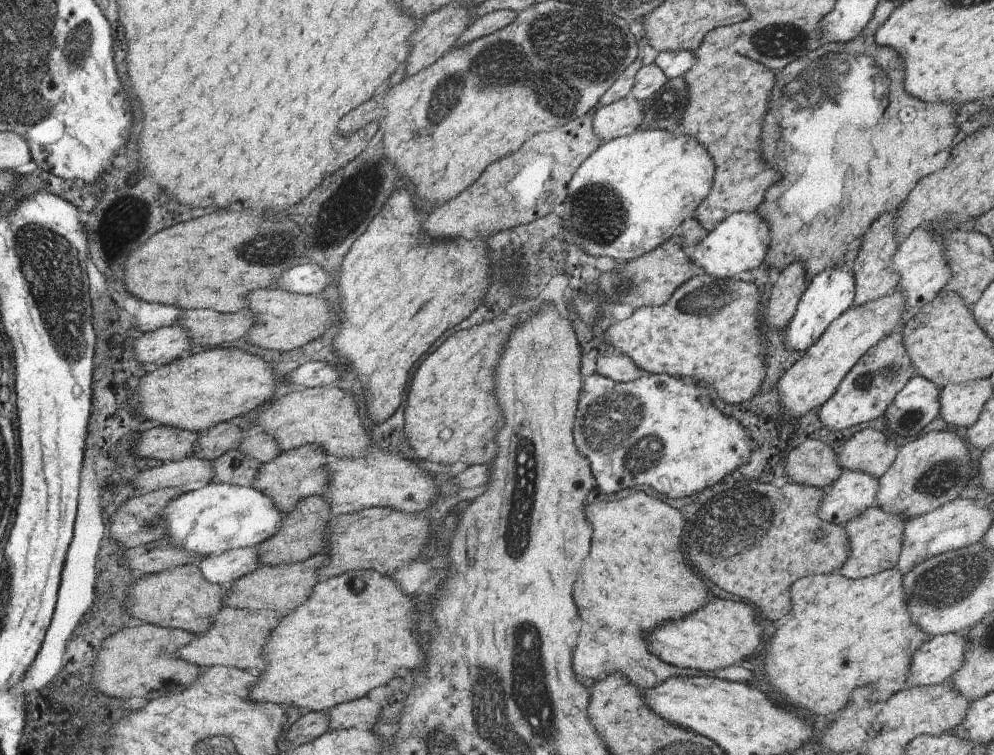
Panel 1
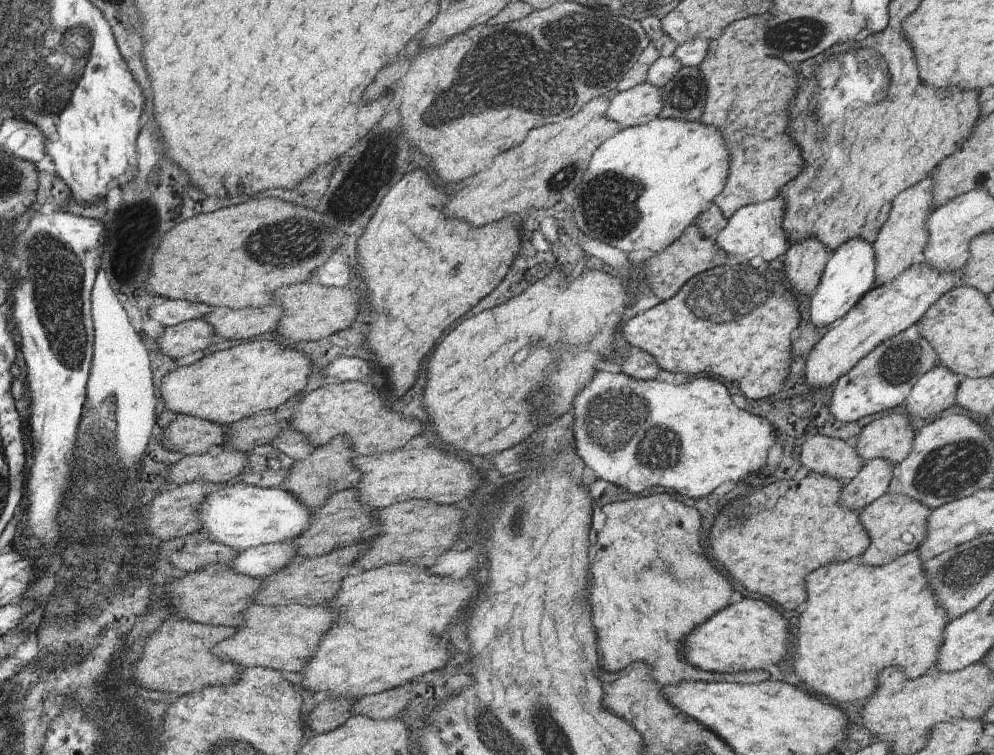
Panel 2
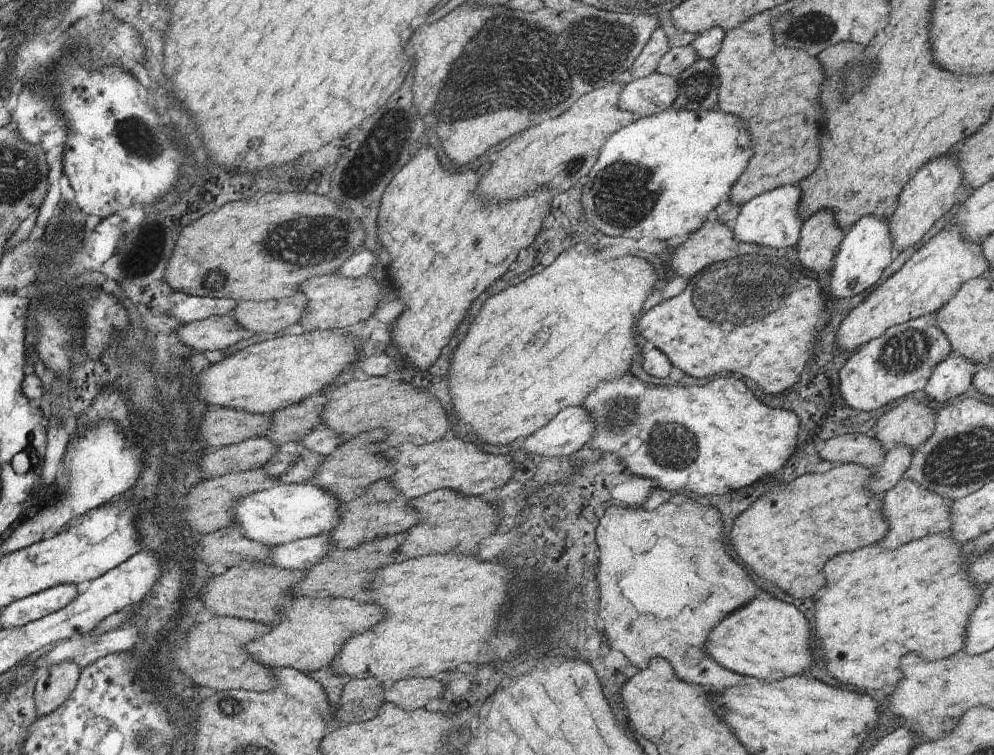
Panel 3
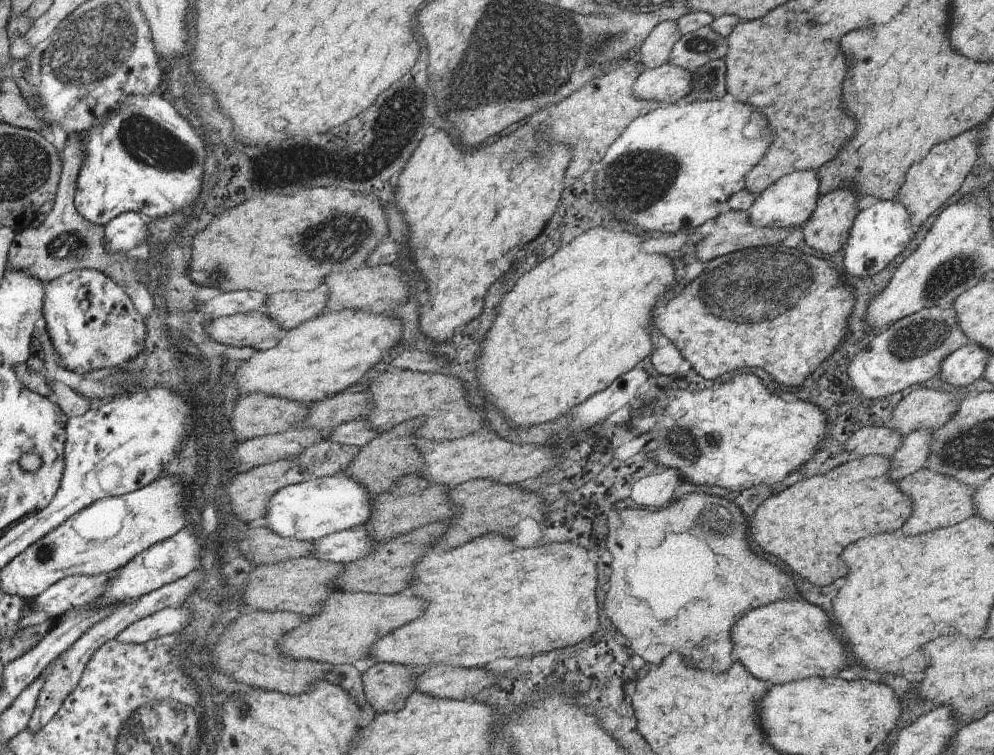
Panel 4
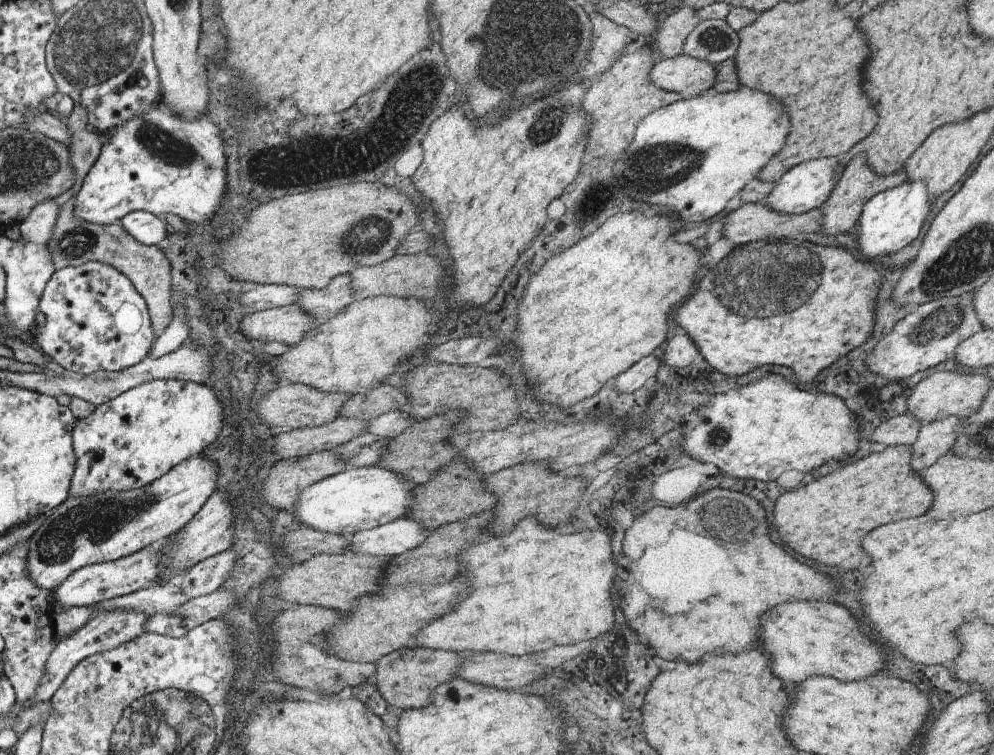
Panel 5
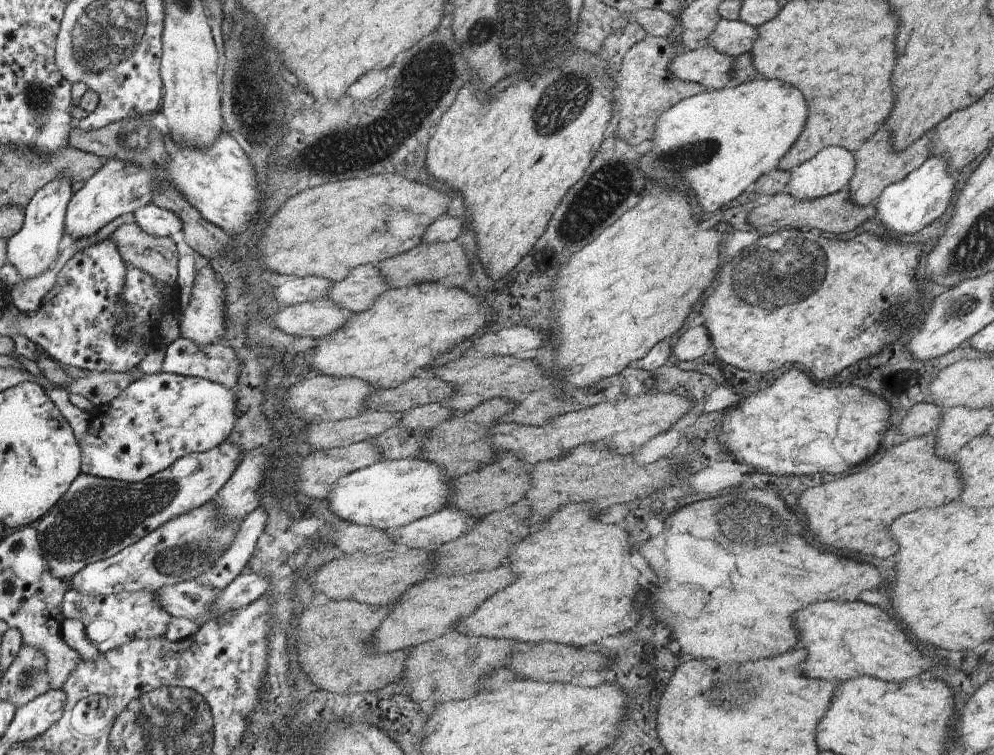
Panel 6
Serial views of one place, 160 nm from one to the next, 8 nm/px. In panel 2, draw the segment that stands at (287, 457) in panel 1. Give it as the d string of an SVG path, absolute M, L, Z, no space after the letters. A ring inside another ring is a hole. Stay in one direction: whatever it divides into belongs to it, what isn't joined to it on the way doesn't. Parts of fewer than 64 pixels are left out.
M336 437L334 440L320 445L315 451L301 461L296 461L290 470L289 477L285 482L286 490L297 495L306 506L319 508L328 502L329 497L352 486L352 472L342 472L344 460L350 460L350 454L356 454L349 438Z

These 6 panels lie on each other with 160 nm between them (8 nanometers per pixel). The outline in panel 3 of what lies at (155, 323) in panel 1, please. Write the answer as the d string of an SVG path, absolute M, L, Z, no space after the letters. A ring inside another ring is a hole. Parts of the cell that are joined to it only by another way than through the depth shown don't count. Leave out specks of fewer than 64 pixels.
M190 295L178 302L168 311L168 316L175 316L182 324L201 321L216 315L232 314L238 302L233 298L214 298Z

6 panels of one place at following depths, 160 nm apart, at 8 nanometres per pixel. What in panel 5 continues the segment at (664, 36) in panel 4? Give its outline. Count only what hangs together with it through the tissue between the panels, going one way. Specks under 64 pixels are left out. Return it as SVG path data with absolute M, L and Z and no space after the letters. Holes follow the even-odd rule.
M681 8L660 23L650 38L659 59L674 58L682 53L688 34L696 28L701 20L696 16L694 8Z

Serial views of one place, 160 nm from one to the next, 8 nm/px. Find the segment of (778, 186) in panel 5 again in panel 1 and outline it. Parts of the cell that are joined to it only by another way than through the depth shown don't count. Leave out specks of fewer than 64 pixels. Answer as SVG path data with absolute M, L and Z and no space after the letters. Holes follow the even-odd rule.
M740 211L722 219L695 247L689 250L691 261L702 273L716 280L726 280L742 271L758 269L765 258L771 243L771 230L767 222L756 211Z

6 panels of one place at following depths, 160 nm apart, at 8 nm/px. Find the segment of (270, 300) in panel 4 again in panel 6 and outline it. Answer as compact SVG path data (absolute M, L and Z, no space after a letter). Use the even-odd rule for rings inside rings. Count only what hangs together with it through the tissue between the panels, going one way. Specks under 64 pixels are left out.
M361 265L341 282L333 283L326 298L354 315L368 310L372 302L389 289L388 282L376 265Z

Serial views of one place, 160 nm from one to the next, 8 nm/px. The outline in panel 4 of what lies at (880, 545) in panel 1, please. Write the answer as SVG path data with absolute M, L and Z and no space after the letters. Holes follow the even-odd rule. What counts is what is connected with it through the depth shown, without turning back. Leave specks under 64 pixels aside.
M926 466L899 481L897 486L913 502L912 515L901 528L904 535L915 536L927 531L950 527L975 516L975 493L977 488L966 485L956 478L933 473Z

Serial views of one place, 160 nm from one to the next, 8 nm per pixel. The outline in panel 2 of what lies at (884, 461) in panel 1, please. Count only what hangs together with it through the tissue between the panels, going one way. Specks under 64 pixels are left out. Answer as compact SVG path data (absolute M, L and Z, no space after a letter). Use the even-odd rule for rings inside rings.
M892 412L870 422L852 442L865 462L878 457L898 464L910 454L916 432L906 414Z

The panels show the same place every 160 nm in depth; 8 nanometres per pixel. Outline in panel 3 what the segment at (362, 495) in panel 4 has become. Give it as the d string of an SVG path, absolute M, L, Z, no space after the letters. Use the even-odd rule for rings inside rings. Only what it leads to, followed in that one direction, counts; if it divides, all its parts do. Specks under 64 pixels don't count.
M312 482L308 483L279 483L271 489L258 491L245 496L235 506L235 524L242 528L243 535L250 540L262 543L268 547L289 543L298 539L317 537L329 533L341 522L341 504L334 493L325 491L322 487Z

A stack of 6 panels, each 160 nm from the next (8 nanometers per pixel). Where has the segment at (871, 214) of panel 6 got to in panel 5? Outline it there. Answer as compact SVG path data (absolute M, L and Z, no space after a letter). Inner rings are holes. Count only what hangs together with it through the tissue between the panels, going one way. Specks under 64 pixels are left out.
M747 203L736 212L726 216L722 220L722 238L735 247L749 245L750 242L762 241L764 238L782 238L782 240L795 240L798 234L822 232L822 209L816 208L806 214L778 214L776 210L770 210L766 203Z

